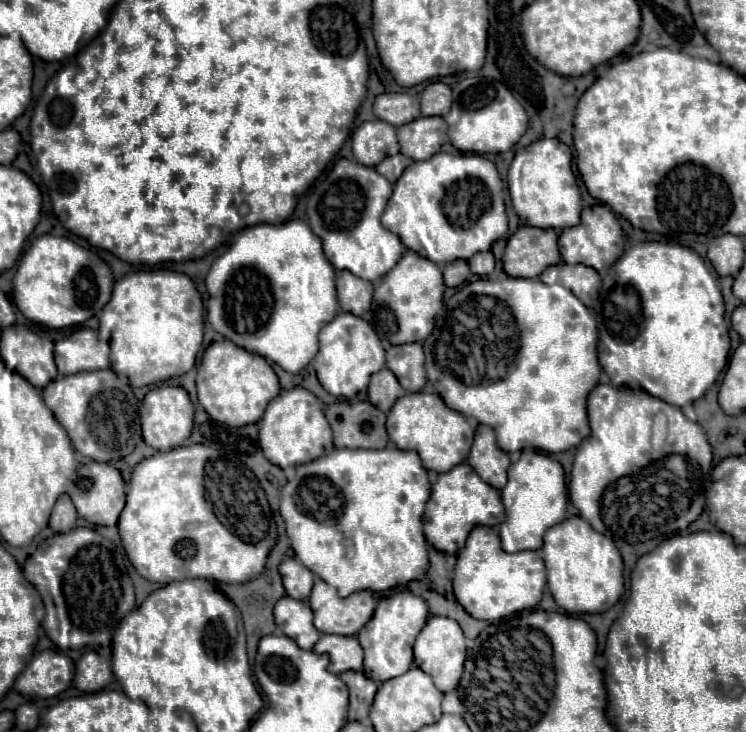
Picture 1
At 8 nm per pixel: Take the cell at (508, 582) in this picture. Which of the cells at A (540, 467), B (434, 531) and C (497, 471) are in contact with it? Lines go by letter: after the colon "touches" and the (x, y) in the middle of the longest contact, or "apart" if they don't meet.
A: touches (512, 552)
B: touches (471, 530)
C: apart

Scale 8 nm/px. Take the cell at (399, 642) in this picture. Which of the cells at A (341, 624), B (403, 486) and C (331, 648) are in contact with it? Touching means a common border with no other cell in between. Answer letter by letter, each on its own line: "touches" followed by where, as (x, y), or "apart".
A: touches (369, 618)
B: touches (393, 590)
C: touches (362, 652)

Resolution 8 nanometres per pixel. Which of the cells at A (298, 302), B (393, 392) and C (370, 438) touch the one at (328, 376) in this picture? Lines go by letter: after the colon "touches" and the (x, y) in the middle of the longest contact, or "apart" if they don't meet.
A: touches (318, 335)
B: touches (370, 379)
C: touches (346, 398)

